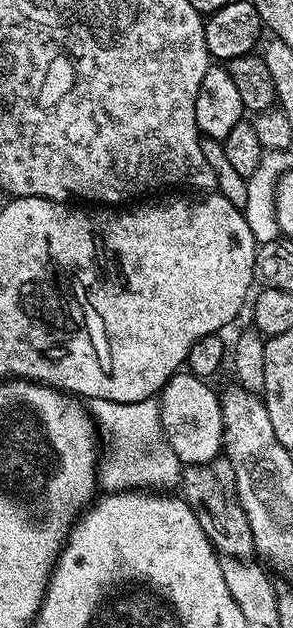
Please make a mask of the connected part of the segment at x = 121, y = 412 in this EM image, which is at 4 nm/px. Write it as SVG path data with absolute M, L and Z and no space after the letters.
M156 399L134 404L95 400L91 404L91 415L96 427L109 442L109 454L97 468L97 485L102 491L122 492L155 486L161 487L158 488L161 490L171 490L180 485L183 465L165 440L161 405Z

